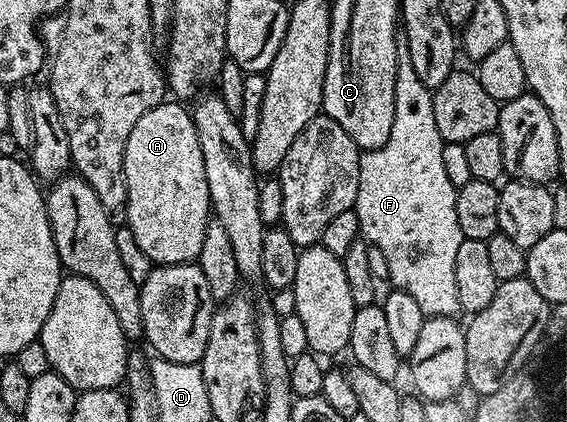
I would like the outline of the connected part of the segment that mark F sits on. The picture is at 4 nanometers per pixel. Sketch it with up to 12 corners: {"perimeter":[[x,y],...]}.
{"perimeter":[[397,37],[389,141],[354,210],[392,288],[460,314],[456,187],[433,91]]}

